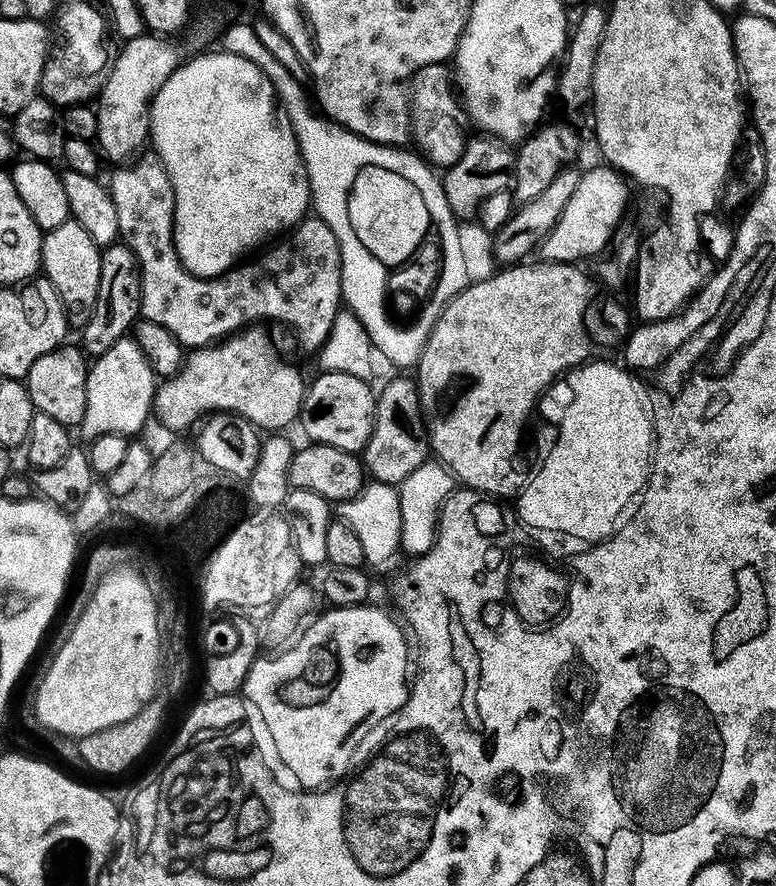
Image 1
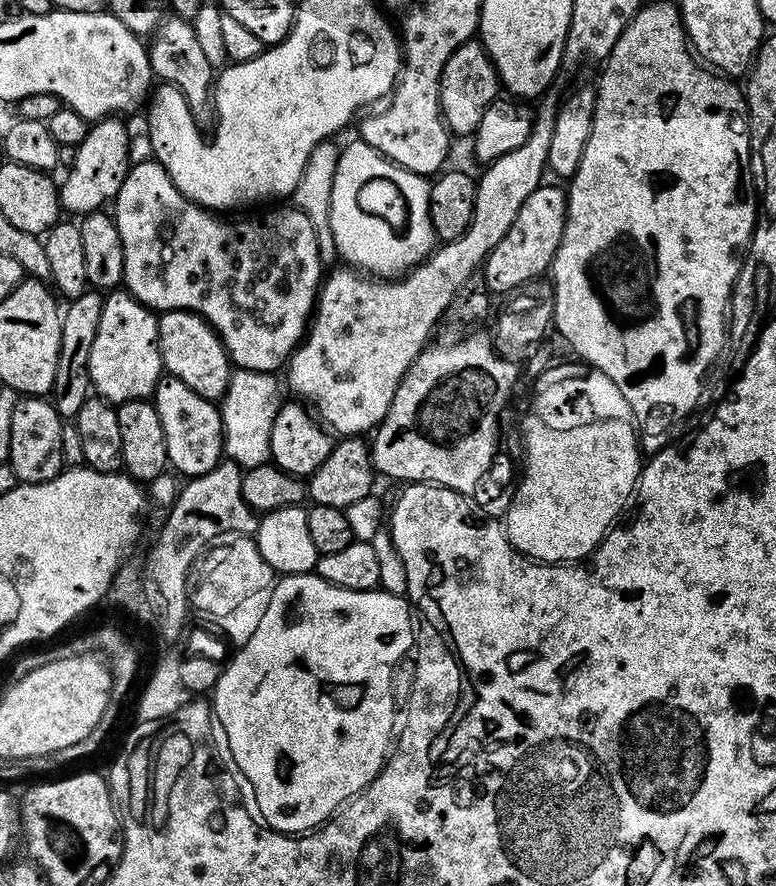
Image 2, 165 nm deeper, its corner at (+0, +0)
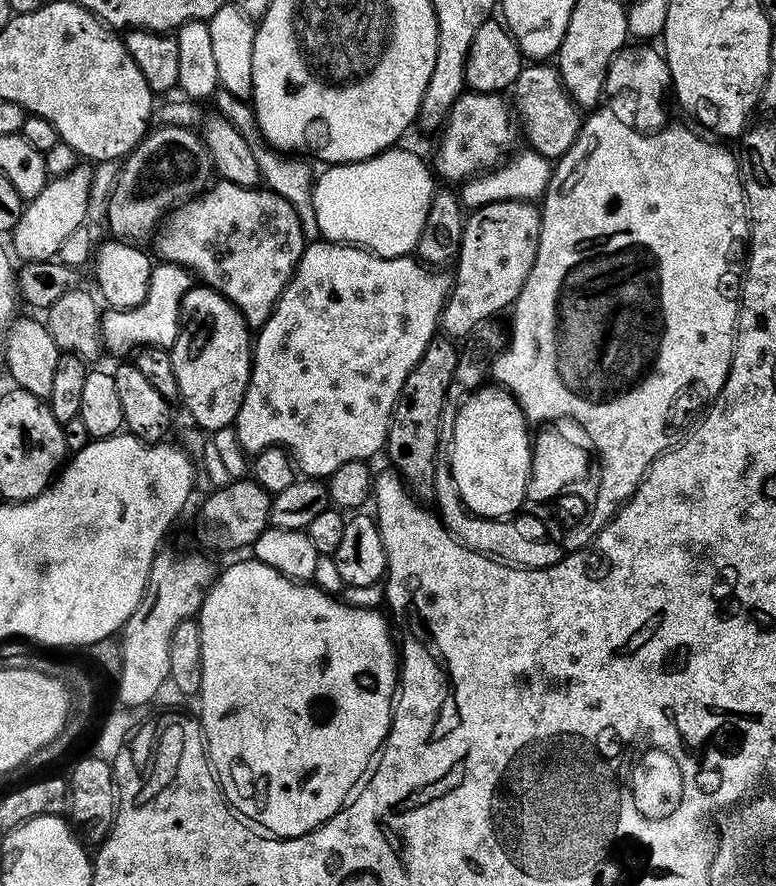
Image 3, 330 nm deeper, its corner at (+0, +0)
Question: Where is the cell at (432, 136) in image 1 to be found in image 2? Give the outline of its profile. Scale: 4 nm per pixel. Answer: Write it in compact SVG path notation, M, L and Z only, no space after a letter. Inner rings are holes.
M473 38L458 46L458 50L446 58L440 79L440 112L449 133L471 137L482 122L482 114L486 114L501 92L500 76L483 43Z

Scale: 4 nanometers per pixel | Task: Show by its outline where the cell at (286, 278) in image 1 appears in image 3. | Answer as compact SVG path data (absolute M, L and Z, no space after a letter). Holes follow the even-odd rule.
M217 179L207 192L175 209L163 221L162 231L155 240L155 255L160 255L159 259L163 263L179 264L181 268L195 274L201 285L223 294L244 315L244 320L252 330L258 330L270 318L272 307L290 282L292 272L306 247L302 222L286 198L260 186L247 188L222 179Z

